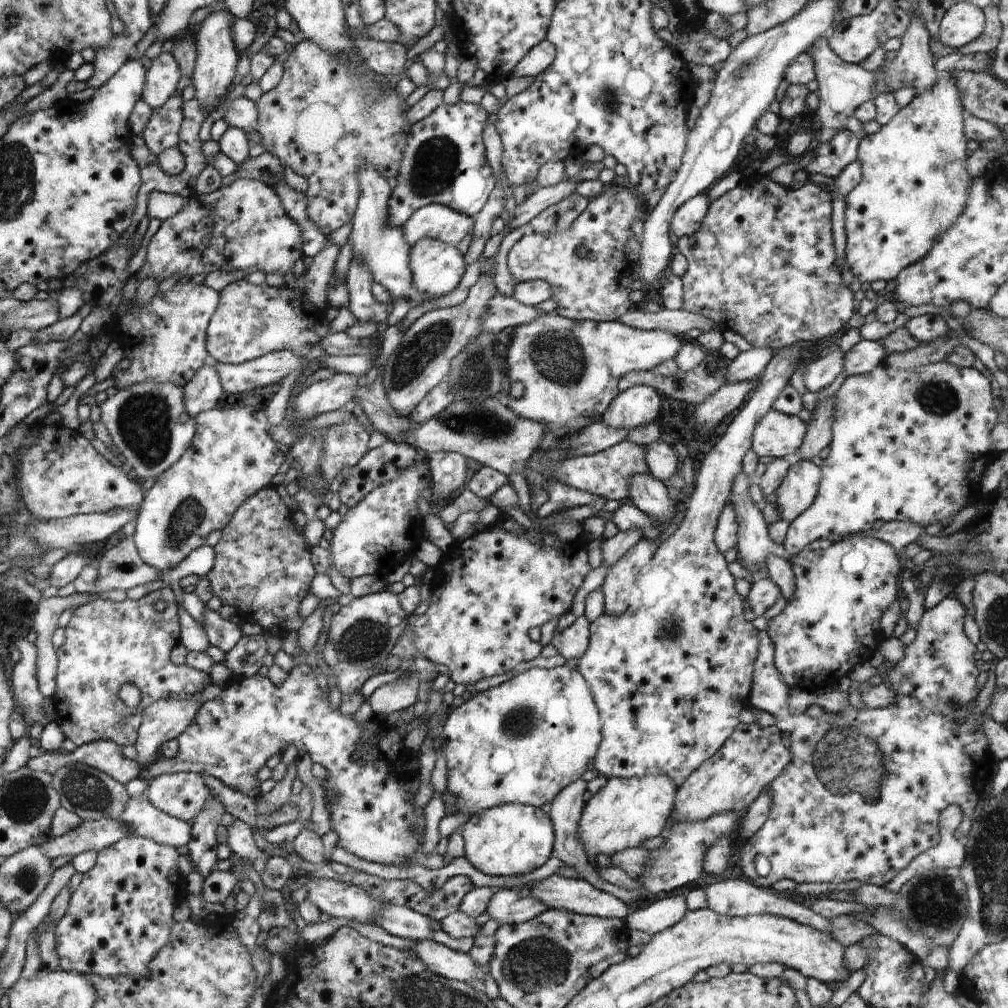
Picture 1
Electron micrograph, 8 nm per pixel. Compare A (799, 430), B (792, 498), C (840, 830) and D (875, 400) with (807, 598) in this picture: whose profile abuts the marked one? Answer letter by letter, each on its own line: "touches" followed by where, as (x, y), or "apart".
A: apart
B: apart
C: touches (773, 660)
D: touches (797, 551)

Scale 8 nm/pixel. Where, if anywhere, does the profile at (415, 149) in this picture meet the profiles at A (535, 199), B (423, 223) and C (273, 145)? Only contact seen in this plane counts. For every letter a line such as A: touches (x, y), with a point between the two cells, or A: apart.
A: apart
B: touches (439, 203)
C: touches (403, 151)

